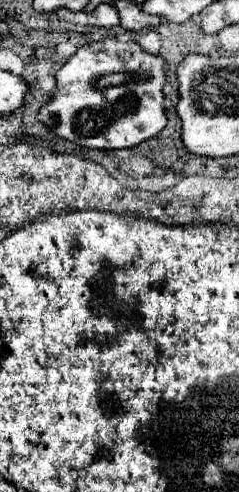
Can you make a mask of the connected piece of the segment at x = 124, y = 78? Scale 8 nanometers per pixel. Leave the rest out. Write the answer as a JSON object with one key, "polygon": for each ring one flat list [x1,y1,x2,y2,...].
{"polygon":[[107,38,81,46,57,72,57,88,39,120,55,134,85,148,117,150,157,136,165,124,165,60,145,52,137,42]]}

